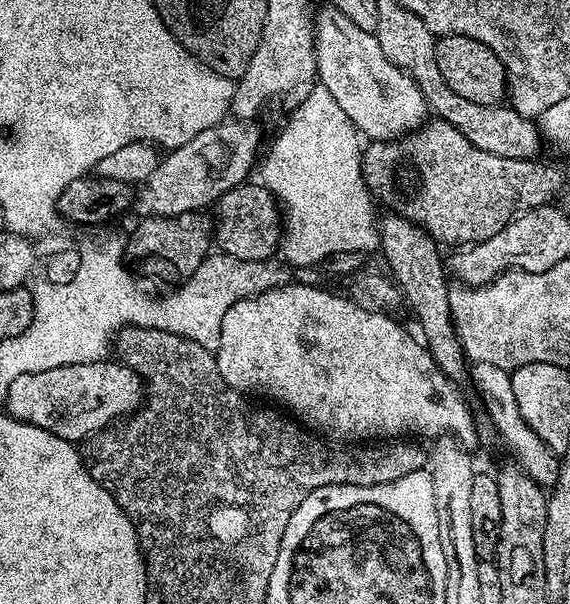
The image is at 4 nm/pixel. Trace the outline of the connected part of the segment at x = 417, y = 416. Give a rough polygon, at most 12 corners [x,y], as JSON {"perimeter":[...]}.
{"perimeter":[[273,285],[222,316],[230,388],[324,436],[477,445],[394,319]]}

